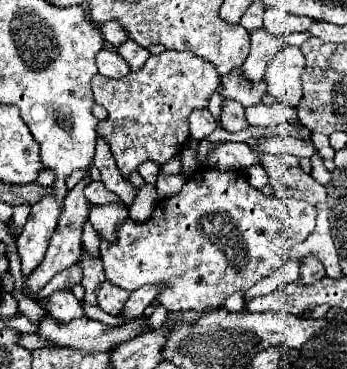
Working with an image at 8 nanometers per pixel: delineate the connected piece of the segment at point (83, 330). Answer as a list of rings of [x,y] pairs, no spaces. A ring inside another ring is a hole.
[[[46,316],[40,320],[36,336],[56,346],[70,346],[82,352],[106,352],[126,340],[132,340],[134,336],[146,330],[148,330],[146,318],[140,322],[130,322],[126,326],[108,326],[86,316],[66,324]]]

